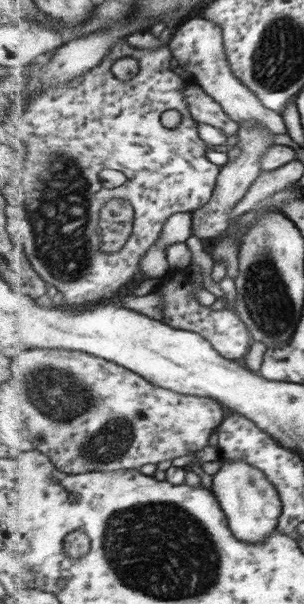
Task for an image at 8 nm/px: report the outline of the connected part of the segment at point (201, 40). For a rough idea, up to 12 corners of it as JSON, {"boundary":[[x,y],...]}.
{"boundary":[[194,17],[168,42],[179,66],[240,126],[288,135],[235,75],[223,30]]}

